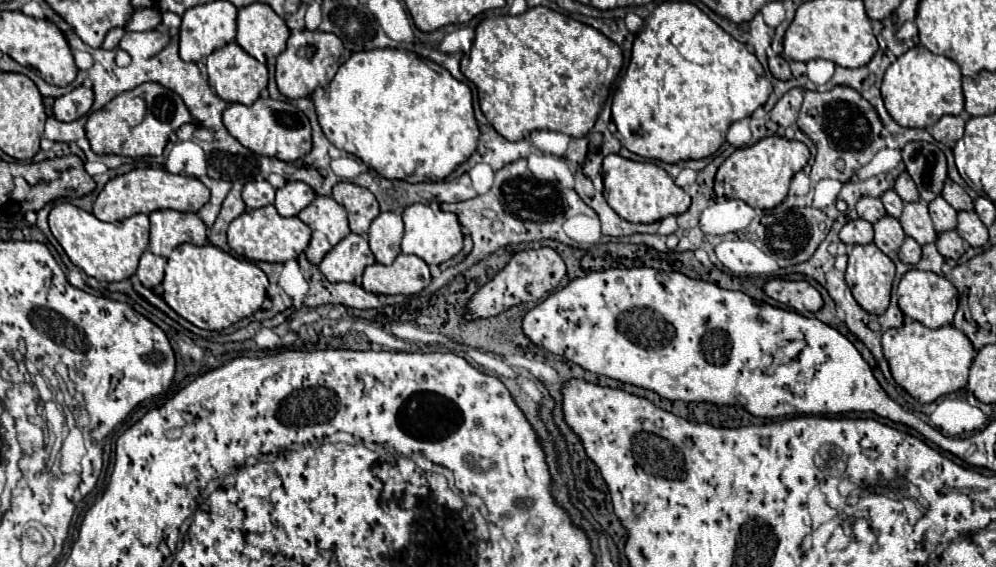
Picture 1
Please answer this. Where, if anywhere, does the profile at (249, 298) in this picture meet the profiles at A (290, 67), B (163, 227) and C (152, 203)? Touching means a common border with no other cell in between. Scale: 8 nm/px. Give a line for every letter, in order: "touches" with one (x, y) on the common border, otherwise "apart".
A: apart
B: touches (182, 244)
C: apart

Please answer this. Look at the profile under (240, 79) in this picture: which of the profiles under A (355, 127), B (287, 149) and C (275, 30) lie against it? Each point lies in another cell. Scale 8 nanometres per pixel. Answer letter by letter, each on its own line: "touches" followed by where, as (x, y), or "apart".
A: apart
B: touches (246, 104)
C: touches (250, 54)

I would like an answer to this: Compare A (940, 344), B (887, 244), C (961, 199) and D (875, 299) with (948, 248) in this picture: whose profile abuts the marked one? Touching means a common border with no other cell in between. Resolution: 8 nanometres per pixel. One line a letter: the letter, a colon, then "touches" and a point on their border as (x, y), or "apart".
A: apart
B: apart
C: apart
D: apart

